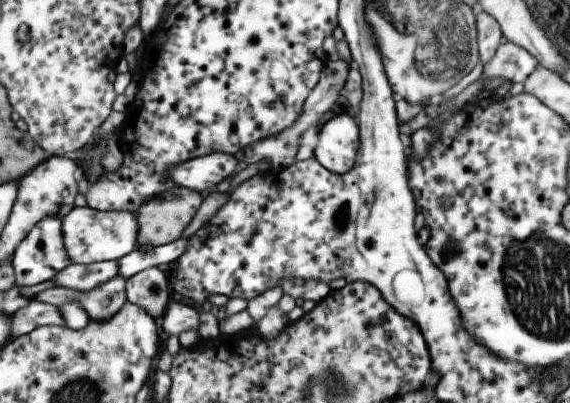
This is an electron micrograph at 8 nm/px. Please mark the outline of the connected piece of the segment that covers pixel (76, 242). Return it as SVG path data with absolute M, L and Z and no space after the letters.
M75 206L61 218L65 251L73 264L118 260L133 251L139 239L139 223L131 211L97 211L89 206Z

